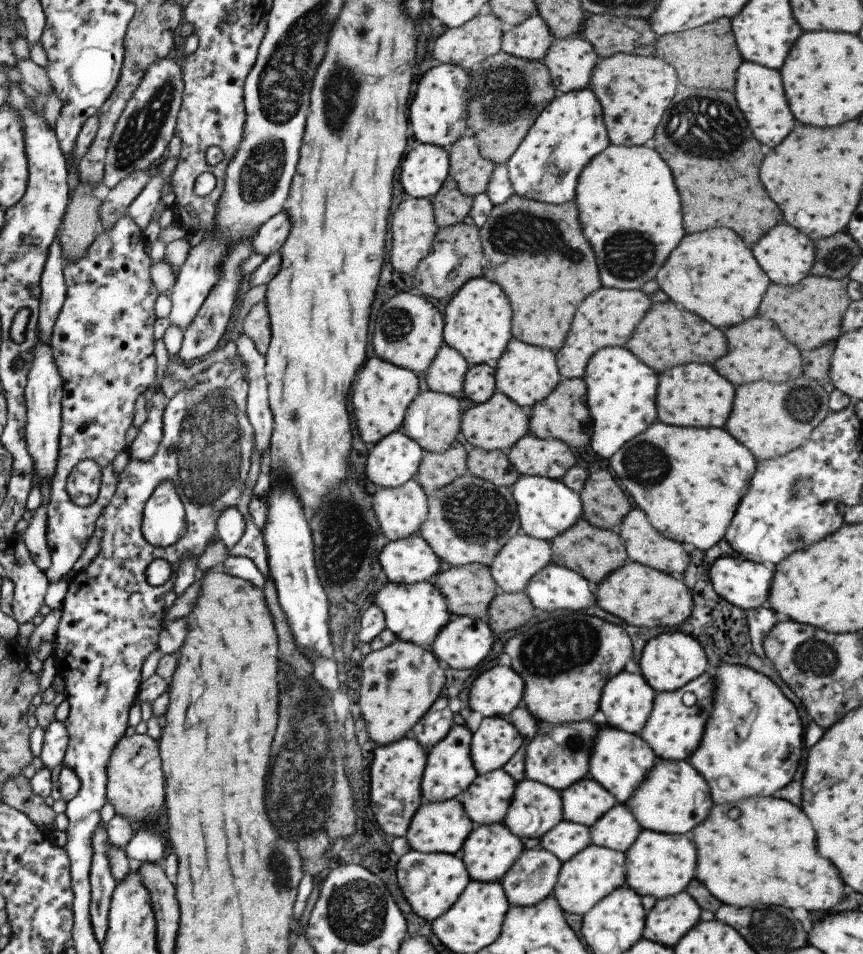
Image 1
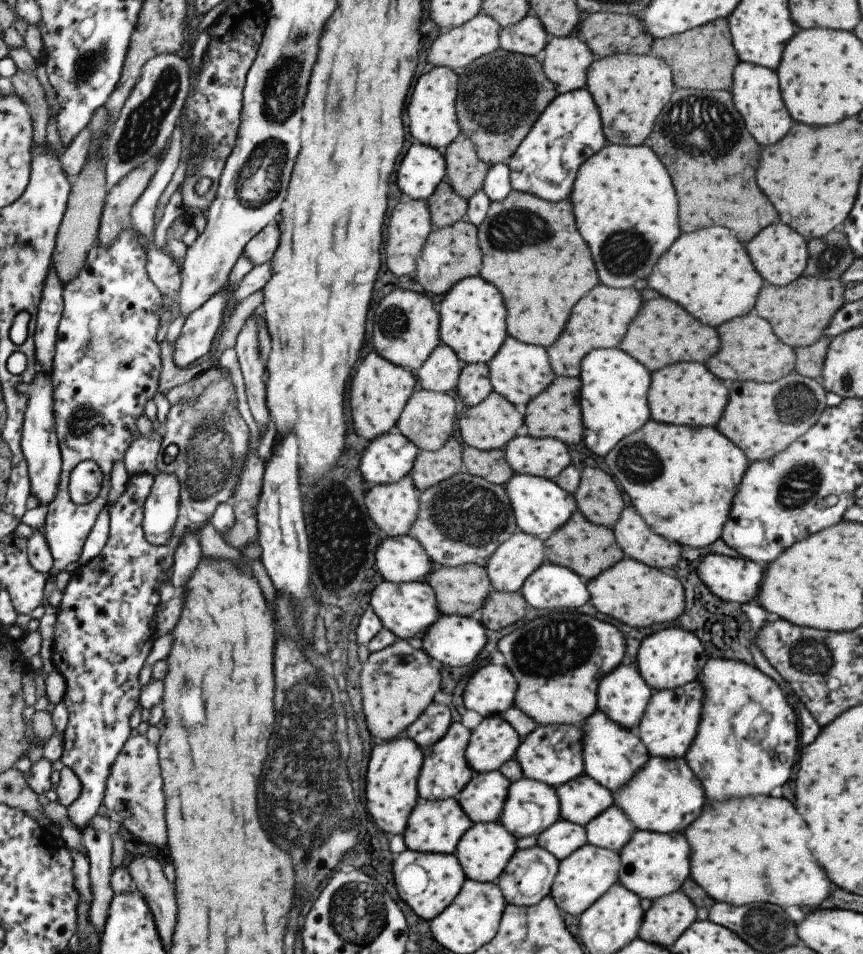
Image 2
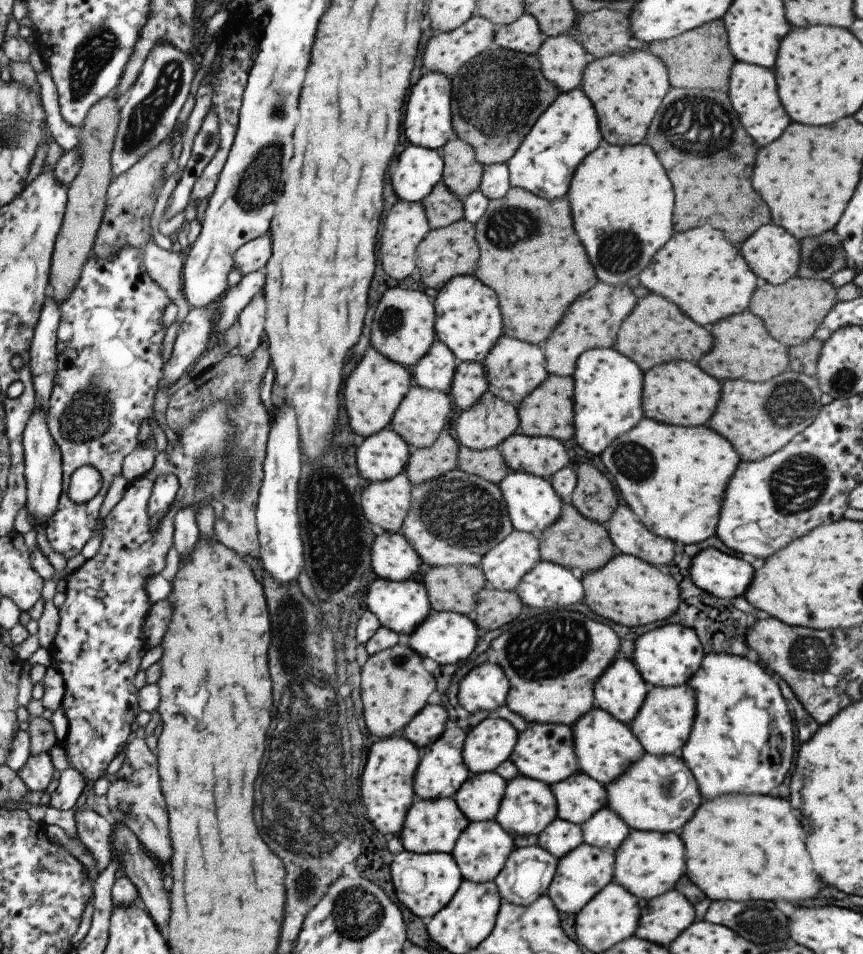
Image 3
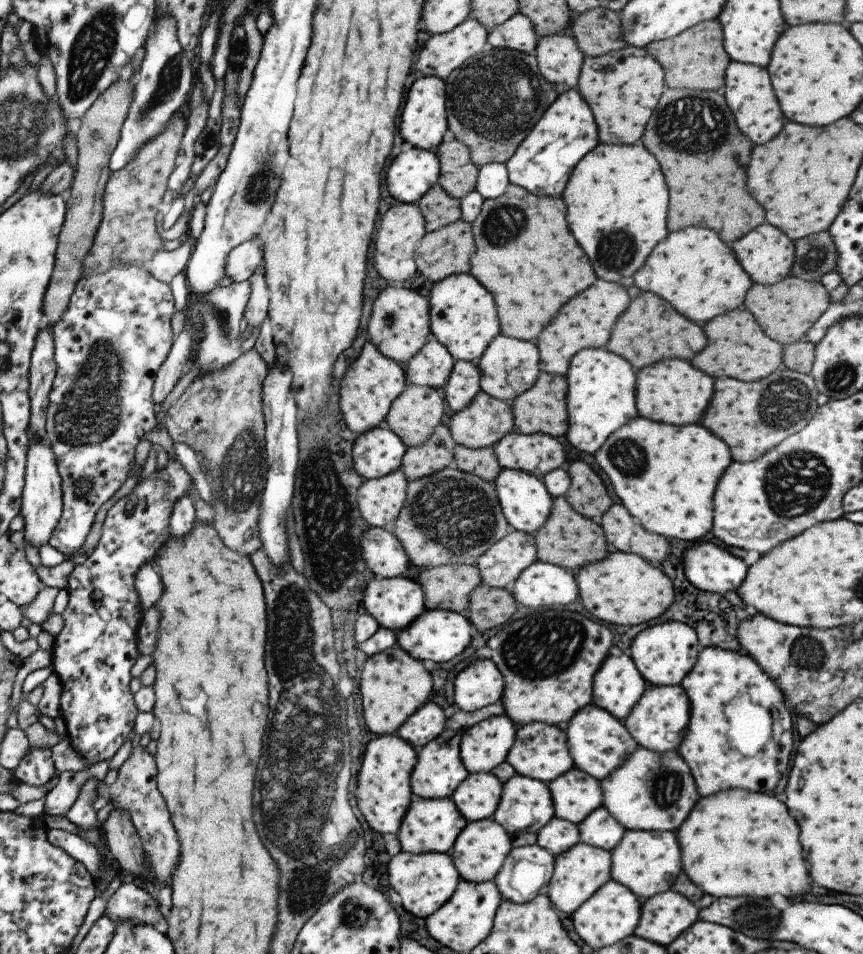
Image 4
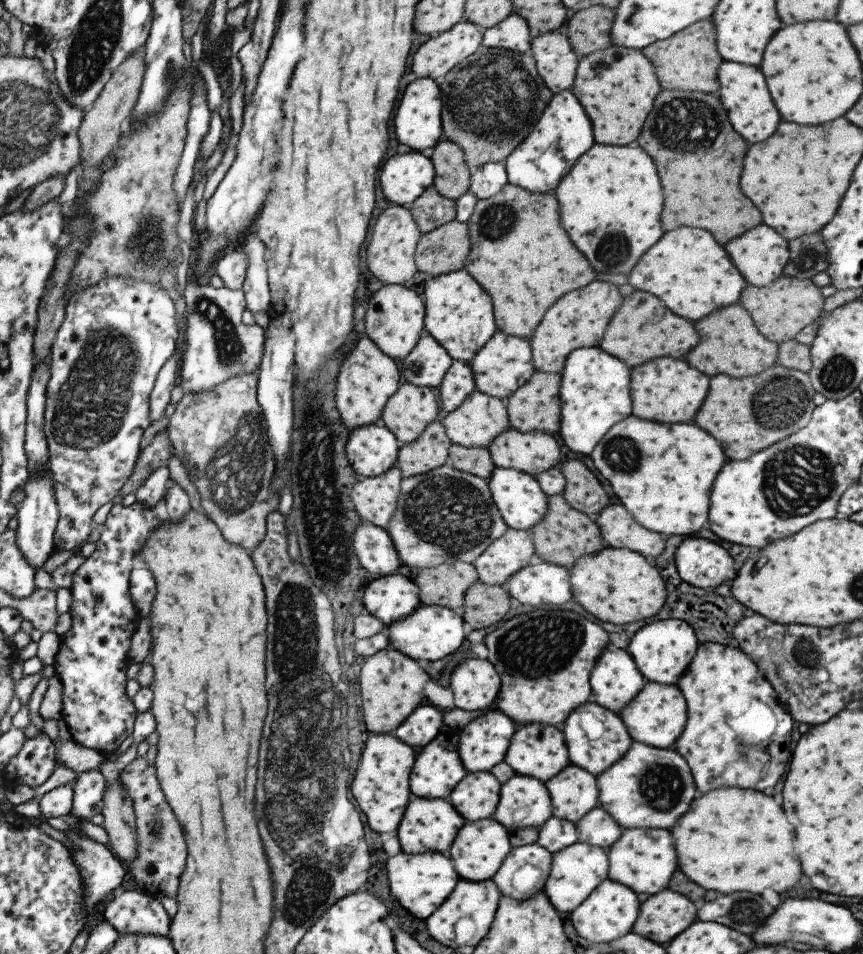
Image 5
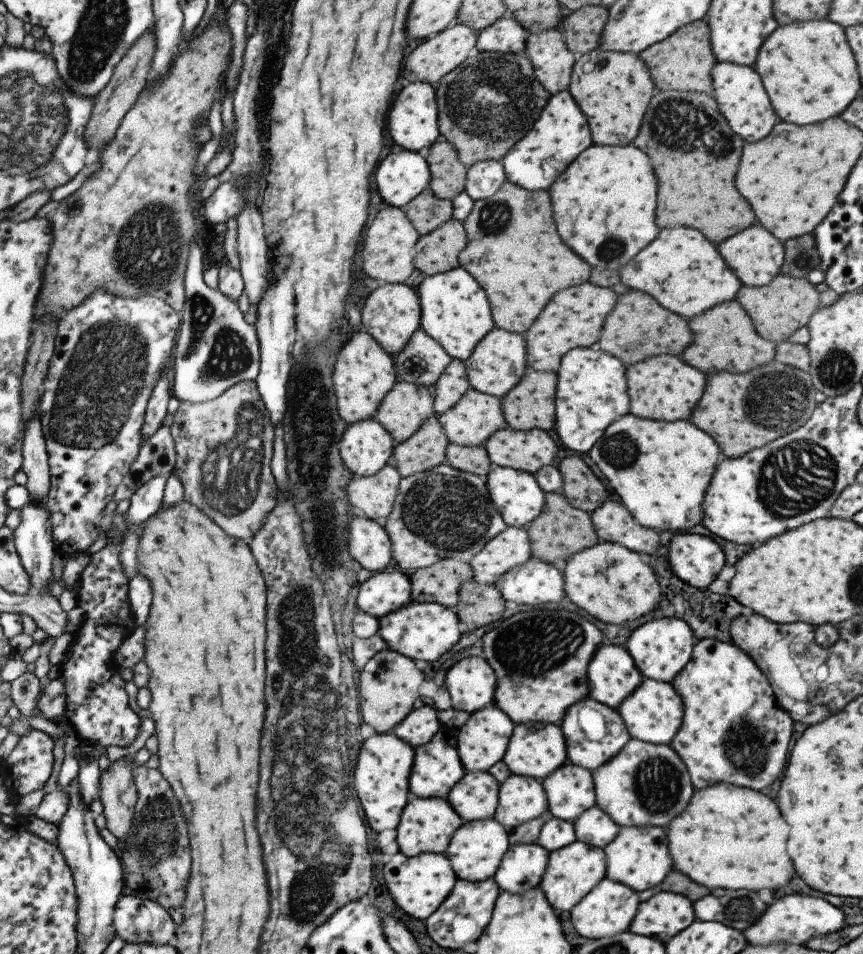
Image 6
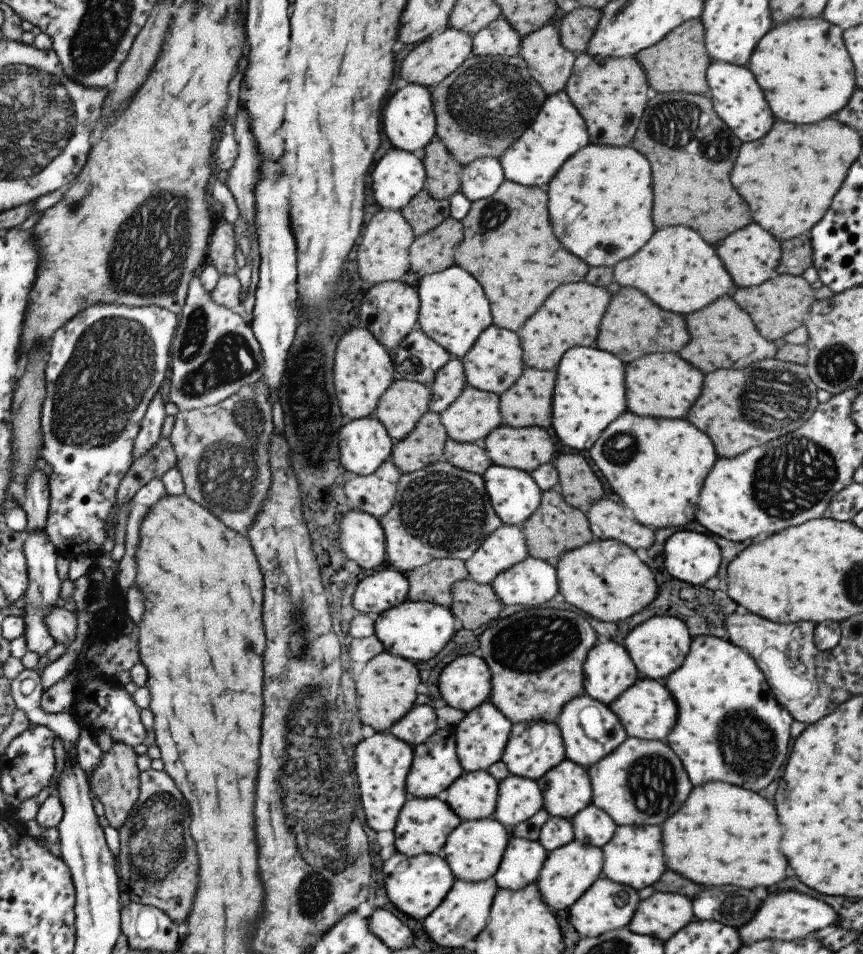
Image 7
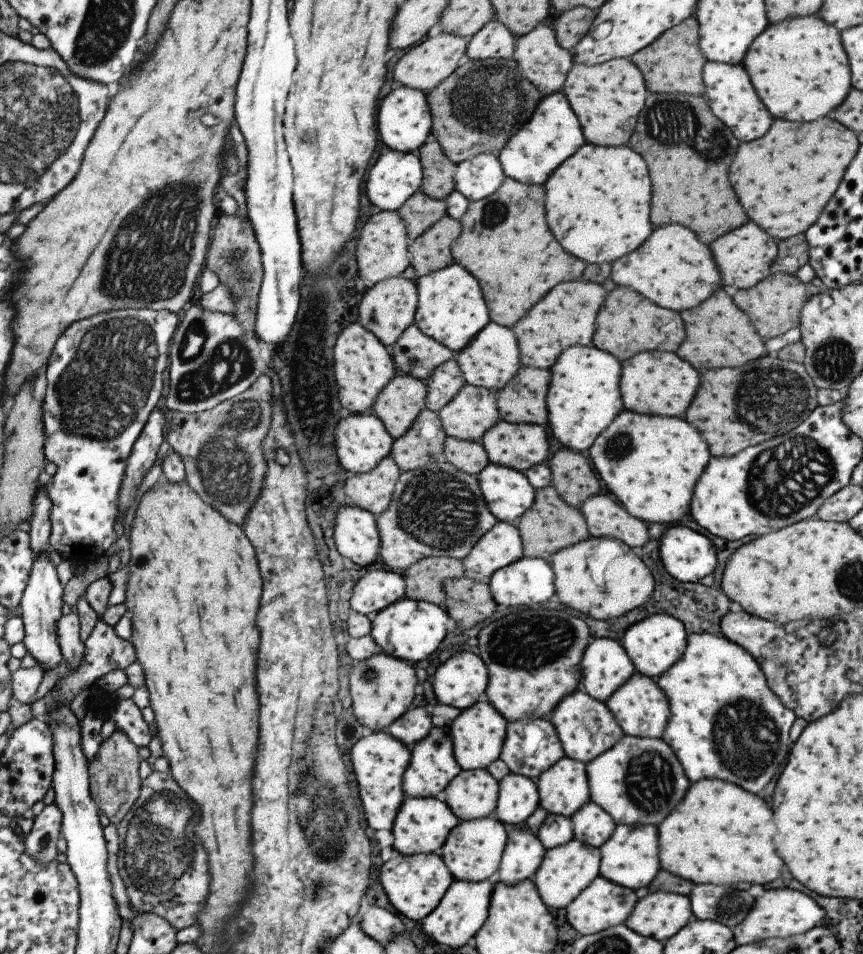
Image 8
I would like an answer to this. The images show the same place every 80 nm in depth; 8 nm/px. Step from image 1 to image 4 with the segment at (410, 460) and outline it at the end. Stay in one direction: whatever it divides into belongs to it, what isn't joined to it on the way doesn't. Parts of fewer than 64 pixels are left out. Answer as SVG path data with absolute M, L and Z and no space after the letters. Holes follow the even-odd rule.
M385 424L355 438L352 449L353 469L359 476L376 479L400 468L400 460L406 446Z

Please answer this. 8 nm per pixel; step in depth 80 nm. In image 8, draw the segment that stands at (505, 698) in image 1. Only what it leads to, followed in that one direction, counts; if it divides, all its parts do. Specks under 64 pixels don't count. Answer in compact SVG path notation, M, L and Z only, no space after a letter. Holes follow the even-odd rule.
M456 652L432 676L434 701L457 710L470 707L482 698L488 685L488 672L476 653Z

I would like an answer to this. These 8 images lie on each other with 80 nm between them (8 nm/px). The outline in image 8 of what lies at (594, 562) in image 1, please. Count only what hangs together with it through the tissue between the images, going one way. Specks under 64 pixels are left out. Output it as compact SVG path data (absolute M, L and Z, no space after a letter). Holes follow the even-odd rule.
M551 484L534 492L533 504L515 521L514 525L520 534L523 557L537 557L544 561L551 553L589 537L579 509L568 505Z

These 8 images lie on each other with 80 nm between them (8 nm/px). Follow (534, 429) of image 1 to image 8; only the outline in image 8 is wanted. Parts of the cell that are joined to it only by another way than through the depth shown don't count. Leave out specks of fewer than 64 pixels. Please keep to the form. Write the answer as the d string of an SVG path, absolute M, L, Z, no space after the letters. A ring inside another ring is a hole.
M519 367L515 376L495 392L500 420L543 426L547 422L545 395L549 379L550 369Z

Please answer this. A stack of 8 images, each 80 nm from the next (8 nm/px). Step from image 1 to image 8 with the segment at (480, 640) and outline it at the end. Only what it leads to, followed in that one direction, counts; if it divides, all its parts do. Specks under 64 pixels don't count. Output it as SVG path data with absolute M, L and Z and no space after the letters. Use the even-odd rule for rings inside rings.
M403 596L370 617L369 635L381 652L404 660L408 664L414 664L435 652L439 642L447 633L445 630L447 617L449 616L443 607L427 601L414 601Z

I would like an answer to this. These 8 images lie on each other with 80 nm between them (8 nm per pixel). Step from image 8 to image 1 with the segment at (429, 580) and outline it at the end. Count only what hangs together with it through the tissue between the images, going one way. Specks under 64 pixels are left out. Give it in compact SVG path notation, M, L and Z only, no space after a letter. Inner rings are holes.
M479 563L443 567L434 586L446 600L447 612L460 617L485 618L488 604L499 590L488 567Z

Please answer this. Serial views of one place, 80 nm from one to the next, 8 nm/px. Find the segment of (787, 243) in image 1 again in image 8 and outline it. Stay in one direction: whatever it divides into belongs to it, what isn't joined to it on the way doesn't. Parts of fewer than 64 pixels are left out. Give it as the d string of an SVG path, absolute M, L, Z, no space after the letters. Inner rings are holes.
M747 222L718 236L708 245L723 286L746 289L755 286L770 272L770 264L777 254L776 240L754 222Z

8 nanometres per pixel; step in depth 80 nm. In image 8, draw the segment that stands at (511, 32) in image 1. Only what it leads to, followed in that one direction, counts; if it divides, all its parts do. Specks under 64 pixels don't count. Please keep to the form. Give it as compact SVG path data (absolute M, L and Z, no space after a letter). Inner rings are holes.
M492 18L467 39L464 54L472 61L511 59L515 39L508 28Z

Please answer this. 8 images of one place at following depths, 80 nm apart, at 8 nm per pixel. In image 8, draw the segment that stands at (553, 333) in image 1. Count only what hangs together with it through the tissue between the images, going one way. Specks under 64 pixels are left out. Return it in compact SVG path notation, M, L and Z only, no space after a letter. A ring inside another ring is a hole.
M505 177L494 193L481 200L471 201L467 210L458 220L461 225L459 236L450 244L450 253L455 263L470 272L479 283L488 317L495 324L511 328L520 318L557 282L561 280L577 280L585 268L585 264L571 254L563 252L563 248L551 236L545 218L544 188L542 185L528 185Z

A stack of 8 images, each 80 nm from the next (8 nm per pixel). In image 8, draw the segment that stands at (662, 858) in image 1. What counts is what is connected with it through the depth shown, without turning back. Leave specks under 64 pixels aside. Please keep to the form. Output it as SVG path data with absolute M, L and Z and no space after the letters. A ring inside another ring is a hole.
M616 825L611 836L598 849L598 875L634 891L646 887L660 869L656 825Z

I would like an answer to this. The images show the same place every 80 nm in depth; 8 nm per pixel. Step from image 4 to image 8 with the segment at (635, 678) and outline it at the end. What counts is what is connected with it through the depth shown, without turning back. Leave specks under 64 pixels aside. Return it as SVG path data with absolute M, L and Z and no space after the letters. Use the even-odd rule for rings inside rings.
M611 638L593 640L582 658L580 688L601 702L635 673L623 647Z

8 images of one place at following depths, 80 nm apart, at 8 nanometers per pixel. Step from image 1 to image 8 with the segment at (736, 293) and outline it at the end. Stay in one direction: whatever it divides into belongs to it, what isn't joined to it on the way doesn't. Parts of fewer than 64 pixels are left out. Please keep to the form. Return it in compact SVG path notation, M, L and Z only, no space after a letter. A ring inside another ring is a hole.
M667 224L653 228L651 234L635 250L610 264L610 278L650 300L653 304L675 312L693 308L722 286L711 251L688 227Z

